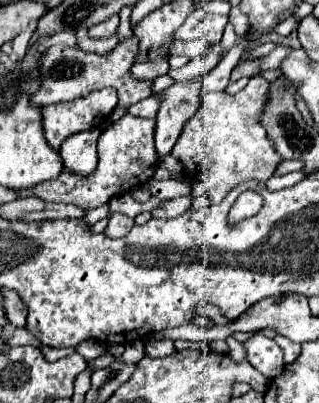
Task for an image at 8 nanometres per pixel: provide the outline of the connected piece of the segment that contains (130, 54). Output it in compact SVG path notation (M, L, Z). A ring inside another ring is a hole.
M138 38L126 40L118 44L108 56L102 54L86 54L78 50L76 46L68 48L66 44L58 44L48 48L42 58L40 58L40 88L30 96L30 104L36 108L44 108L50 104L60 104L60 102L74 102L78 98L84 98L92 90L100 90L106 86L112 86L118 90L118 106L120 108L130 108L132 104L152 96L152 82L140 82L132 78L130 66L134 62L138 50Z

